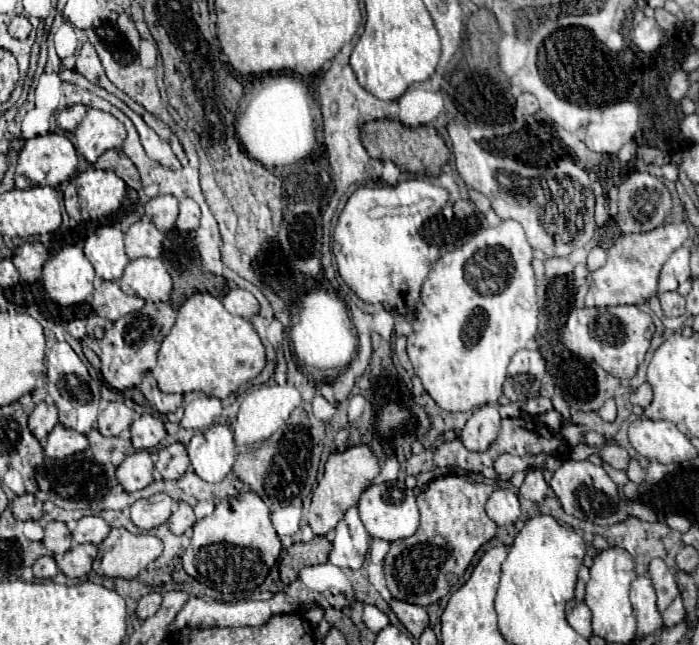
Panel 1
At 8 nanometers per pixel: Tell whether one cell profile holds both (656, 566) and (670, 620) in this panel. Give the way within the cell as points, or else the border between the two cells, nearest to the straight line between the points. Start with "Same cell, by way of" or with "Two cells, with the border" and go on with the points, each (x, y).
Two cells, with the border (662, 613), (664, 612), (664, 609), (667, 609), (667, 606), (671, 604), (671, 602), (677, 596), (680, 595)

